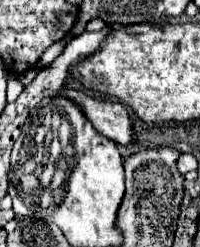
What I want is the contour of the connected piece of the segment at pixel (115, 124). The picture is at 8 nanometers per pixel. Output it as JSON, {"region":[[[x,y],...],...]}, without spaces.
{"region":[[[62,88],[58,92],[64,98],[70,98],[74,104],[80,106],[82,114],[92,122],[92,126],[106,138],[114,140],[116,144],[130,144],[132,140],[132,120],[126,108],[118,102],[104,102],[86,96],[84,92]]]}

